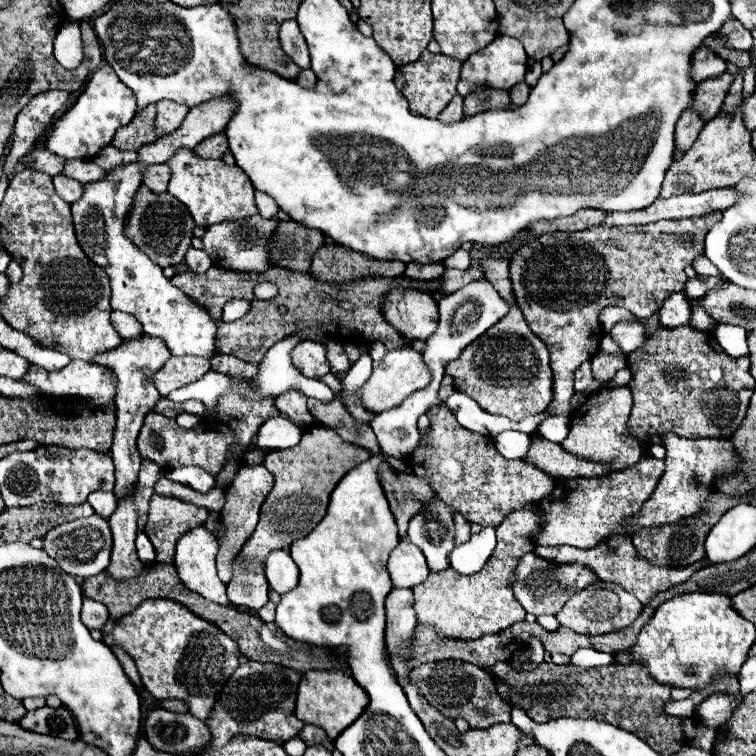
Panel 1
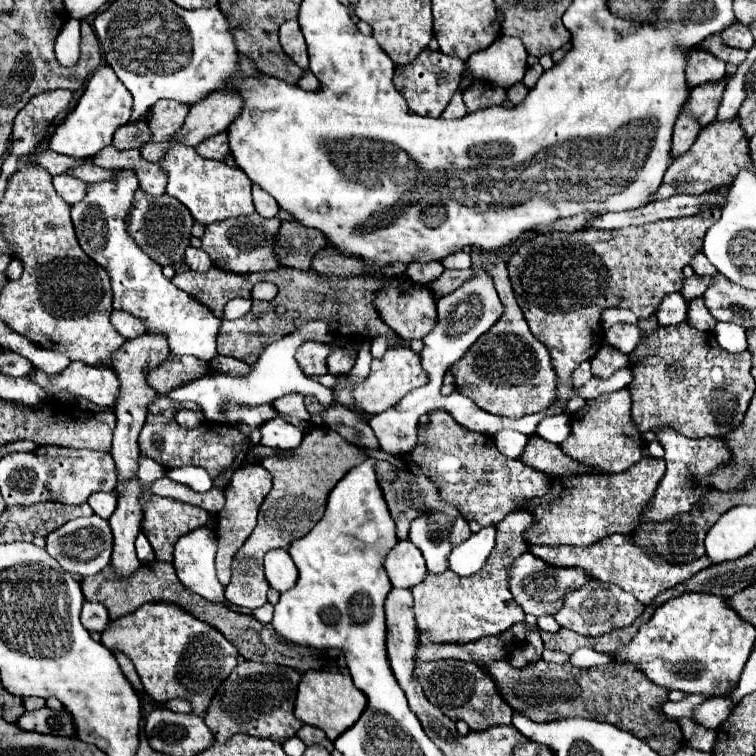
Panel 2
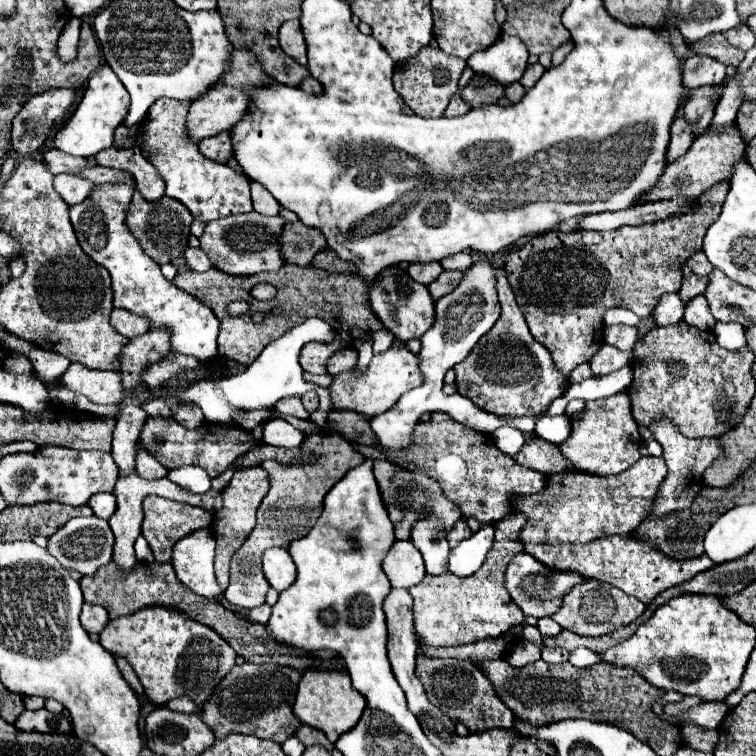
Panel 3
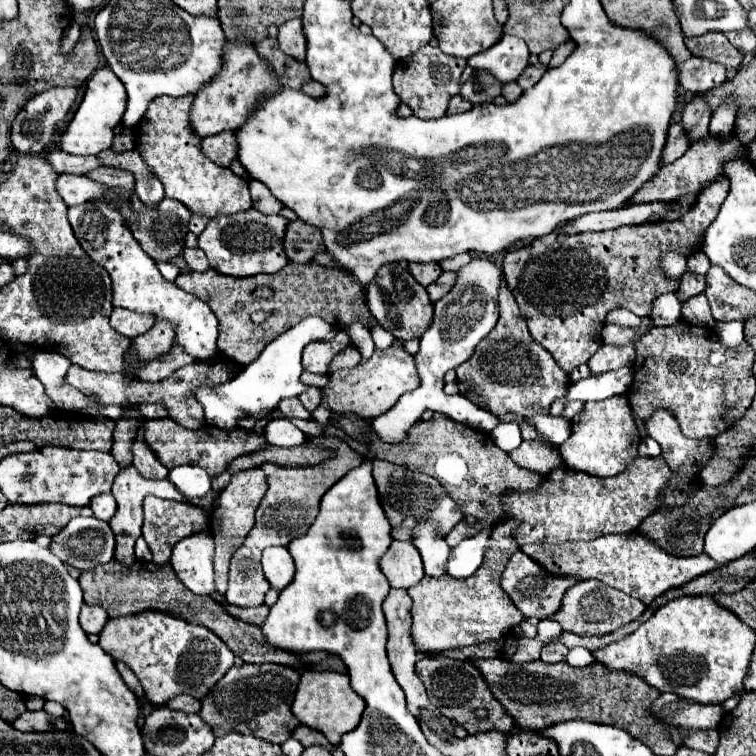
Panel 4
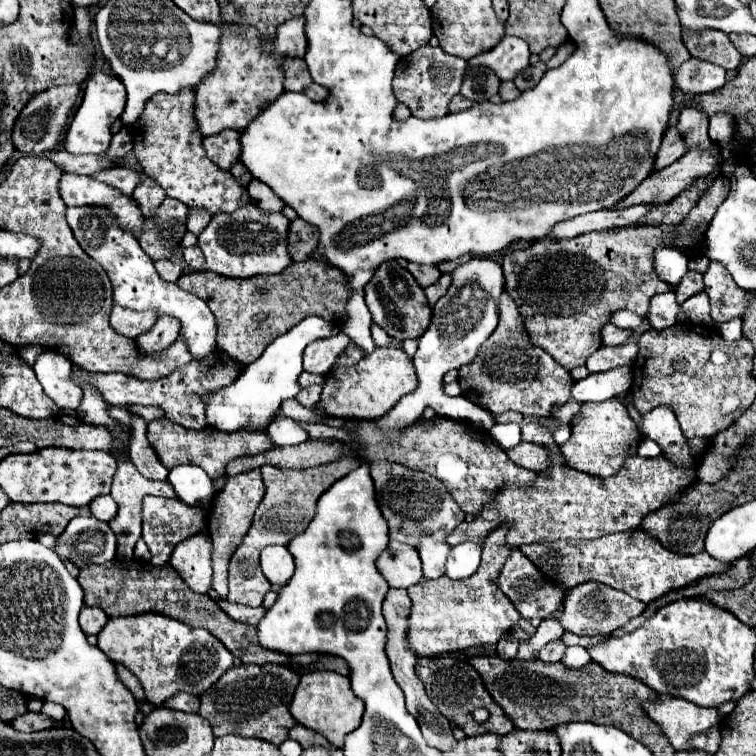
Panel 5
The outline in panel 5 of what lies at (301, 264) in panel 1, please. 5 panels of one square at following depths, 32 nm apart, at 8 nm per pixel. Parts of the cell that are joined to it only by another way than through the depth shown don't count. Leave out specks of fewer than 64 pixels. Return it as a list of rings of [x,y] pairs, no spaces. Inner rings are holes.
[[[302,218],[292,220],[288,230],[288,250],[294,262],[306,260],[316,250],[318,228],[314,224],[304,222]]]

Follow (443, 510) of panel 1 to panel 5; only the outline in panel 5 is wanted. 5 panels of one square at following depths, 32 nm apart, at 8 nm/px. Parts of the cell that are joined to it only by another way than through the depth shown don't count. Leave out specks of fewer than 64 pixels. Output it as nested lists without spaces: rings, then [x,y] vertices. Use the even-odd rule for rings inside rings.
[[[426,538],[418,546],[420,560],[422,560],[422,572],[424,578],[434,580],[444,574],[444,562],[450,552],[450,546],[446,542],[434,542],[432,538]]]

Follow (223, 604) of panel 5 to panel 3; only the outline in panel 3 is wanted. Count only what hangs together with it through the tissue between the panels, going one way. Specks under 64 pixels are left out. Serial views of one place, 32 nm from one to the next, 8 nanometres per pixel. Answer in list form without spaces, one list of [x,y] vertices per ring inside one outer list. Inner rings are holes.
[[[262,604],[254,610],[248,610],[248,620],[250,622],[258,622],[258,624],[266,624],[268,622],[268,616],[270,616],[270,606],[268,604]]]

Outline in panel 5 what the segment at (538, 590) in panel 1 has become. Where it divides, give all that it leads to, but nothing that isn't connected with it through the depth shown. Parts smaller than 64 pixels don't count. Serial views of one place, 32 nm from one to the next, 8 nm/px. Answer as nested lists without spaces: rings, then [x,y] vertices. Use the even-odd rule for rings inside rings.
[[[518,548],[508,556],[496,584],[502,590],[502,594],[508,596],[510,602],[516,606],[520,616],[526,620],[548,618],[556,610],[556,604],[560,602],[560,588],[556,588],[556,584],[548,584],[548,580],[544,580],[540,576],[540,572],[534,568],[534,564],[530,564],[530,560]]]

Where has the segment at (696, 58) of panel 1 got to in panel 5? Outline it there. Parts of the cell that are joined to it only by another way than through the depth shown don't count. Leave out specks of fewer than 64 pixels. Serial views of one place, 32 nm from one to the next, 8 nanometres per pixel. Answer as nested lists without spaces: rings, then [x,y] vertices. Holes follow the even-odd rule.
[[[686,60],[674,72],[674,84],[684,94],[708,94],[720,90],[726,84],[724,74],[724,68],[706,60]]]

